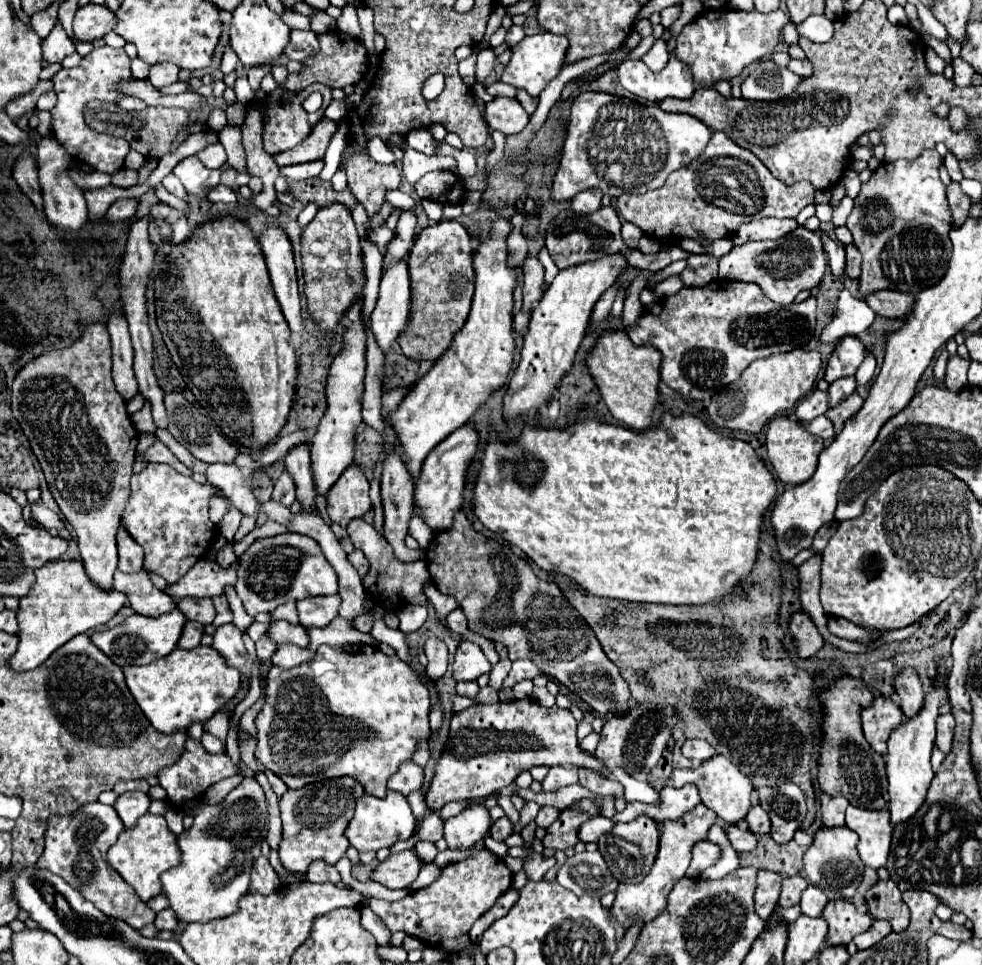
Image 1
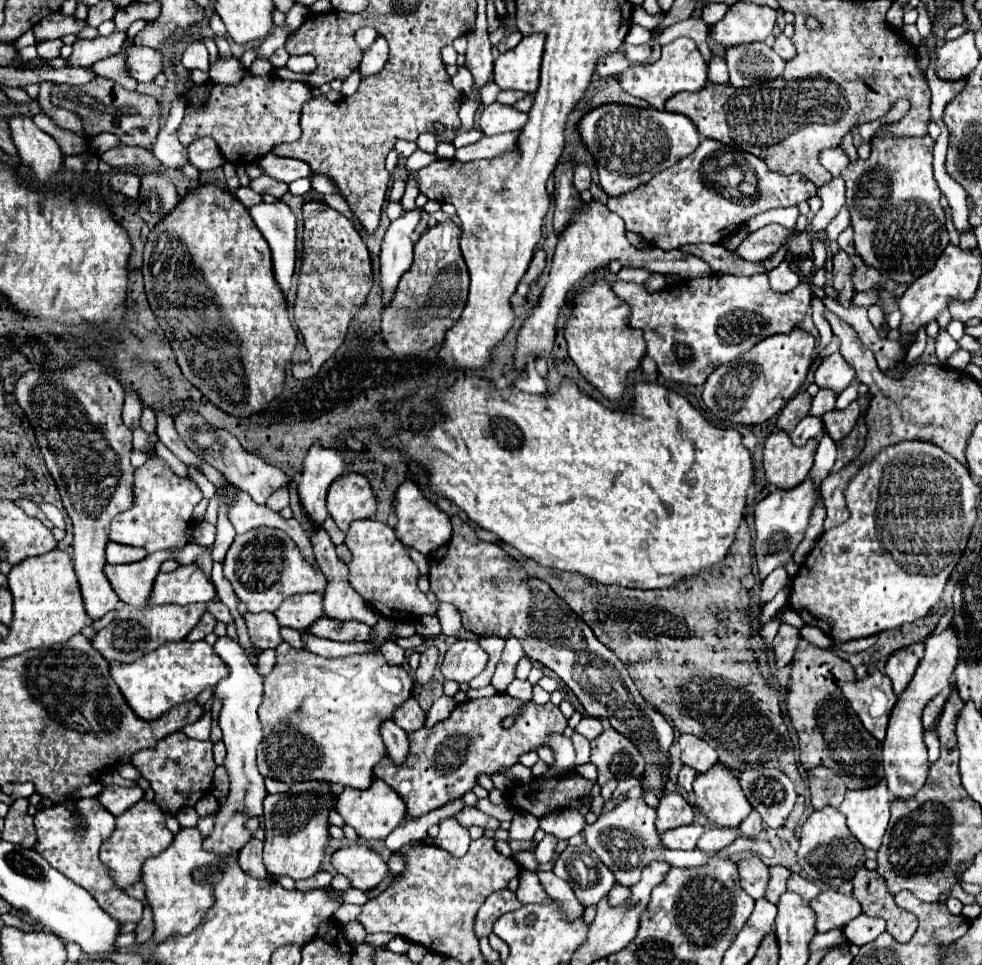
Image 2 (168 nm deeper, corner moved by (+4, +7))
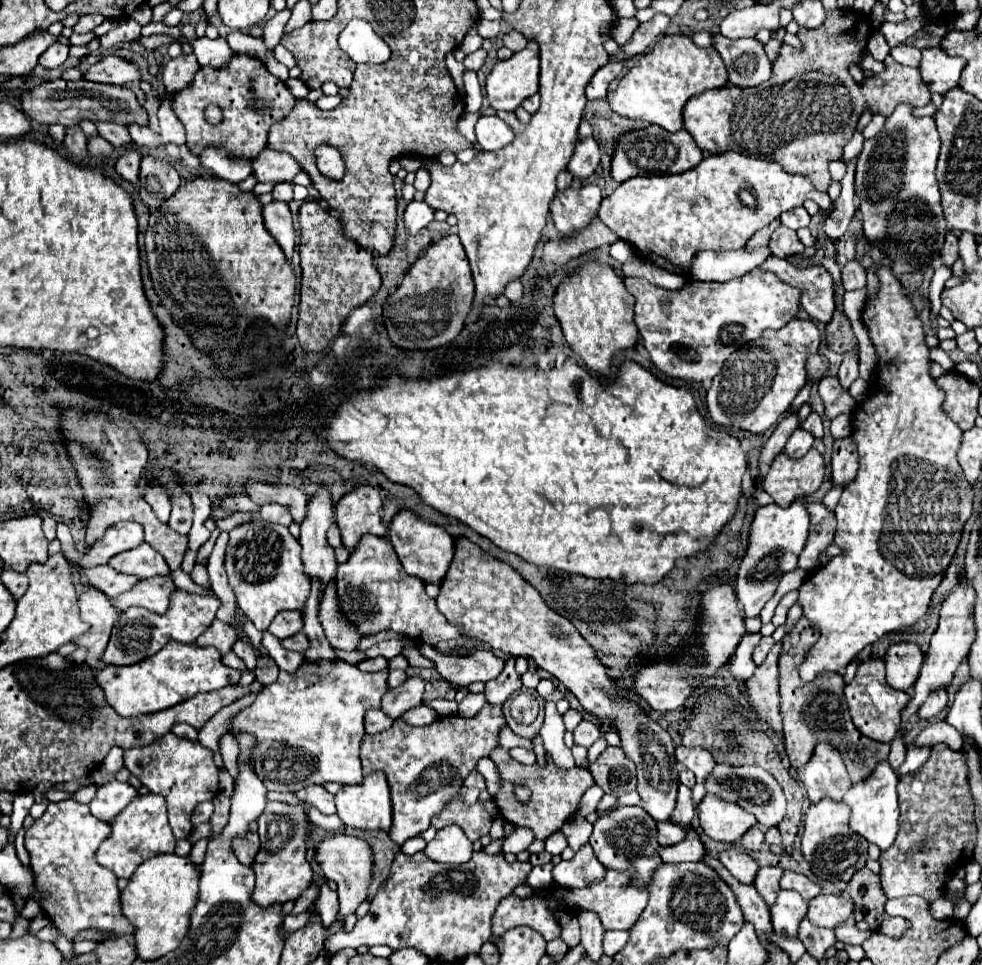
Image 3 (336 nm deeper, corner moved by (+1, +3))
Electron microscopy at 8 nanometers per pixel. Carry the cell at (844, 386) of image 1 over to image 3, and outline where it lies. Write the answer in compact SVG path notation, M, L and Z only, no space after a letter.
M809 414L809 418L801 424L803 430L811 432L815 438L823 438L823 424L821 424L821 416L819 414Z

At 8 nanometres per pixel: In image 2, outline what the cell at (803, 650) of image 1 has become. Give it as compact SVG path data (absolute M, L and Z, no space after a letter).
M790 624L780 626L780 630L778 630L776 638L774 638L774 644L772 644L778 668L782 668L782 666L792 662L796 646L798 646L800 640L802 640L802 636L800 636L800 630L796 626L790 626Z

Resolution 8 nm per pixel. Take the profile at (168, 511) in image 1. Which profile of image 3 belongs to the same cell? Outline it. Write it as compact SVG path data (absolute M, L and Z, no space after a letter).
M65 522L57 524L57 540L61 542L61 552L69 562L79 566L99 566L107 564L111 556L139 546L143 542L143 528L135 522L117 522L88 549L88 554L75 548L71 530Z

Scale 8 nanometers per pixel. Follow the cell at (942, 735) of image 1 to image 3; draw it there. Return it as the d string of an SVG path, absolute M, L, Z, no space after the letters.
M937 690L937 694L931 694L931 698L923 702L923 706L919 708L919 716L923 720L931 720L945 708L945 704L947 704L947 690Z

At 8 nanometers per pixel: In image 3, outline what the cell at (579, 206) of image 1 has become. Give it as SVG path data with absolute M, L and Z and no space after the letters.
M587 136L577 140L567 168L571 170L573 176L577 176L579 180L585 180L595 172L595 168L599 166L599 160L601 160L601 150L597 140L593 136Z

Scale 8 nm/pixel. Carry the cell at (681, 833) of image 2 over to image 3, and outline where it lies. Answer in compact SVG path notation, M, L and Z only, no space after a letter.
M657 822L657 840L661 846L671 846L681 842L687 836L687 832L673 822Z

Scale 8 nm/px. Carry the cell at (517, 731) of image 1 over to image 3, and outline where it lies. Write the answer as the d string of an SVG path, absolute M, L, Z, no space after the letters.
M485 704L473 718L461 718L457 714L441 716L427 726L409 726L399 718L391 724L391 730L363 736L363 774L381 770L389 776L393 804L393 826L389 838L395 844L401 846L405 840L415 838L429 828L431 818L459 794L461 780L475 768L479 758L489 756L489 752L499 746L497 738L503 724L505 718L501 706Z

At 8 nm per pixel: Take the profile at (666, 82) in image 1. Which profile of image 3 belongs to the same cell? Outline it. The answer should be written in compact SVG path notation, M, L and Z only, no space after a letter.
M667 34L621 78L617 90L609 92L609 106L619 116L645 120L667 132L679 132L683 130L683 106L687 100L709 88L721 88L727 80L727 68L713 46L699 48L689 36Z

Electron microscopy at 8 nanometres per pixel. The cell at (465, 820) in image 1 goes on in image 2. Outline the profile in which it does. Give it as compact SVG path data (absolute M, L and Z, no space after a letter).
M454 816L444 818L444 822L440 822L440 834L434 840L434 844L442 850L448 850L454 856L464 856L468 852L468 844L470 844L468 828L460 826Z

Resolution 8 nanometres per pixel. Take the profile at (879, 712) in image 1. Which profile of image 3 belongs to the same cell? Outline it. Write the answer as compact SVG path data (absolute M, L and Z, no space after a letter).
M867 658L859 662L853 682L845 686L845 698L847 698L851 720L855 722L855 728L863 732L863 736L877 740L877 742L891 742L895 734L899 732L901 712L905 710L909 702L909 694L901 690L893 690L885 682L885 666L883 662L879 666L877 660L883 660L883 658Z

